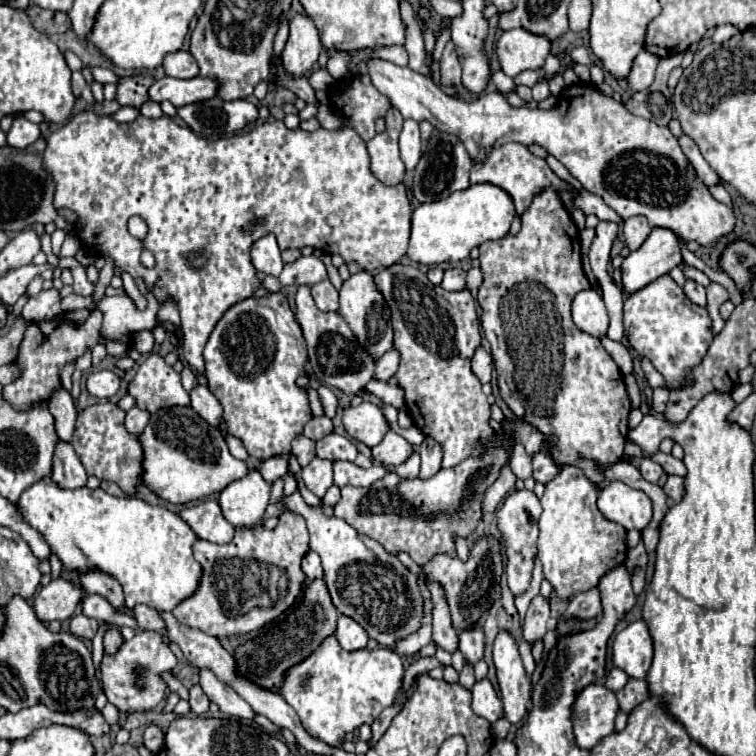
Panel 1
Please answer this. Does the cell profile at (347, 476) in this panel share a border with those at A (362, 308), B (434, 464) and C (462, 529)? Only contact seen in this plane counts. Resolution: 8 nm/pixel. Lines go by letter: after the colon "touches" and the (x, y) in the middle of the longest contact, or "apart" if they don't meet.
A: apart
B: apart
C: touches (366, 486)

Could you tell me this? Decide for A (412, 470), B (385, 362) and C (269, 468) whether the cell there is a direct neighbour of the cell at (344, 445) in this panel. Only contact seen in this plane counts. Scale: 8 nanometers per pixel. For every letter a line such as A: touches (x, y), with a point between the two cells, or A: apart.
A: apart
B: apart
C: apart

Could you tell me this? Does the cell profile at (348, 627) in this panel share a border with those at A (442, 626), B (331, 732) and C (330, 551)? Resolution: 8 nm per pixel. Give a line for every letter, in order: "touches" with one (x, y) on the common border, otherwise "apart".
A: apart
B: touches (347, 649)
C: touches (358, 623)

